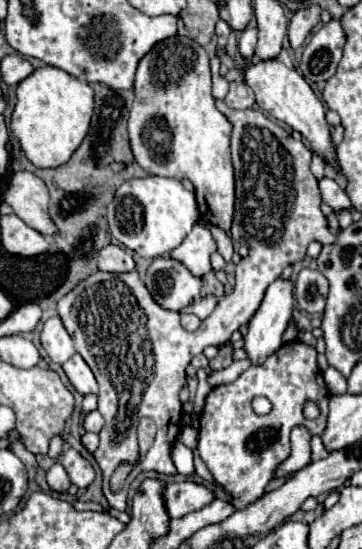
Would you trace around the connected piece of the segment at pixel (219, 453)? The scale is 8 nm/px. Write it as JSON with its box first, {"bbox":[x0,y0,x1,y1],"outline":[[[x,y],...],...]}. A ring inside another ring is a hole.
{"bbox":[197,340,329,510],"outline":[[[297,340],[281,346],[279,356],[271,354],[263,364],[247,368],[235,382],[211,390],[199,418],[197,452],[215,482],[233,496],[237,510],[247,508],[247,504],[263,496],[277,464],[289,456],[289,432],[293,426],[303,424],[311,434],[323,434],[329,412],[327,400],[329,392],[317,366],[317,350]],[[255,396],[265,396],[273,404],[267,416],[257,416],[253,412],[251,400]],[[309,400],[315,402],[321,412],[315,420],[303,416],[303,406]]]}

